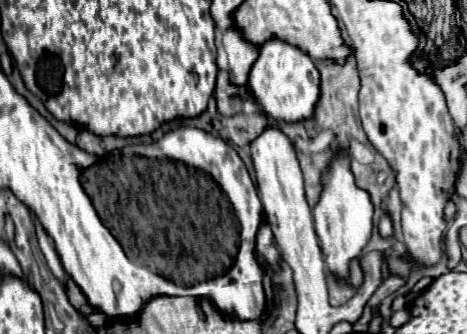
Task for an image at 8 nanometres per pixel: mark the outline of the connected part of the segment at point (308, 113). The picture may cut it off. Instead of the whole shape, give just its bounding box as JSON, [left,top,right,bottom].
[247,39,321,121]

